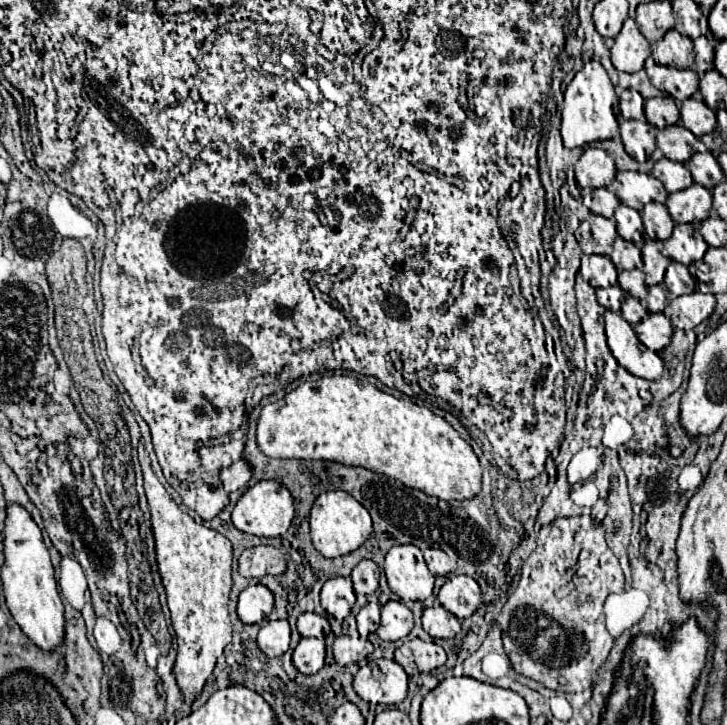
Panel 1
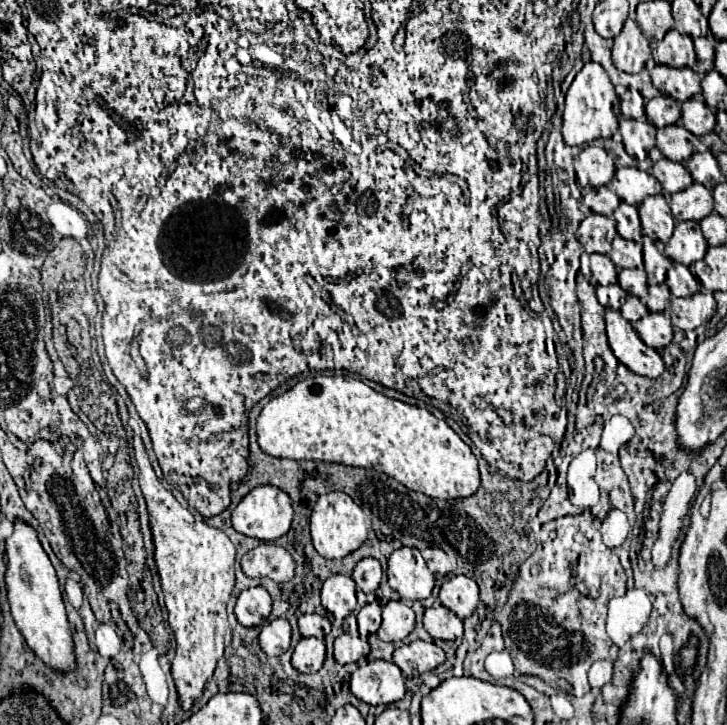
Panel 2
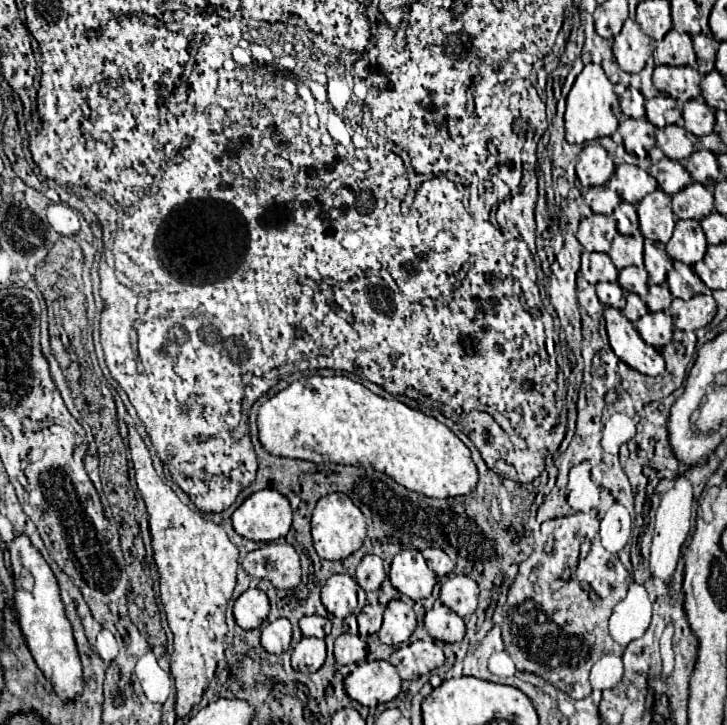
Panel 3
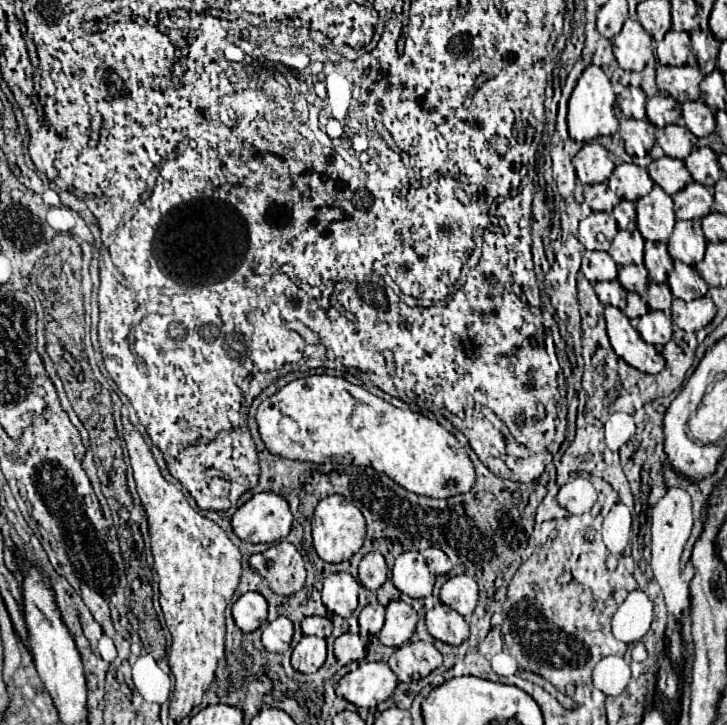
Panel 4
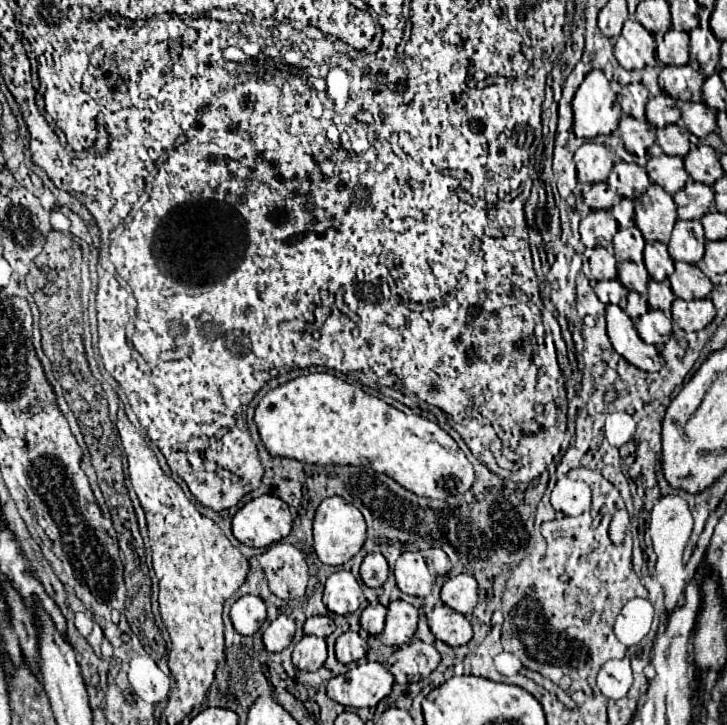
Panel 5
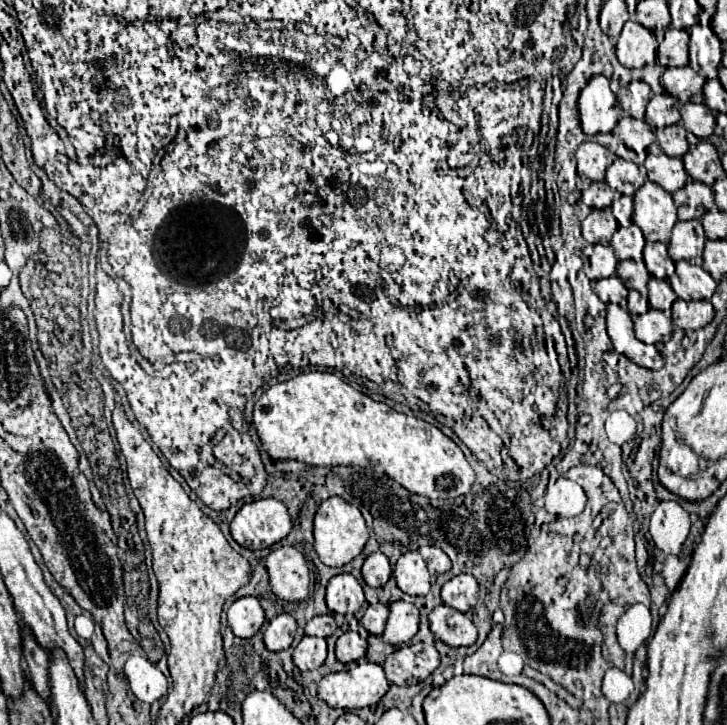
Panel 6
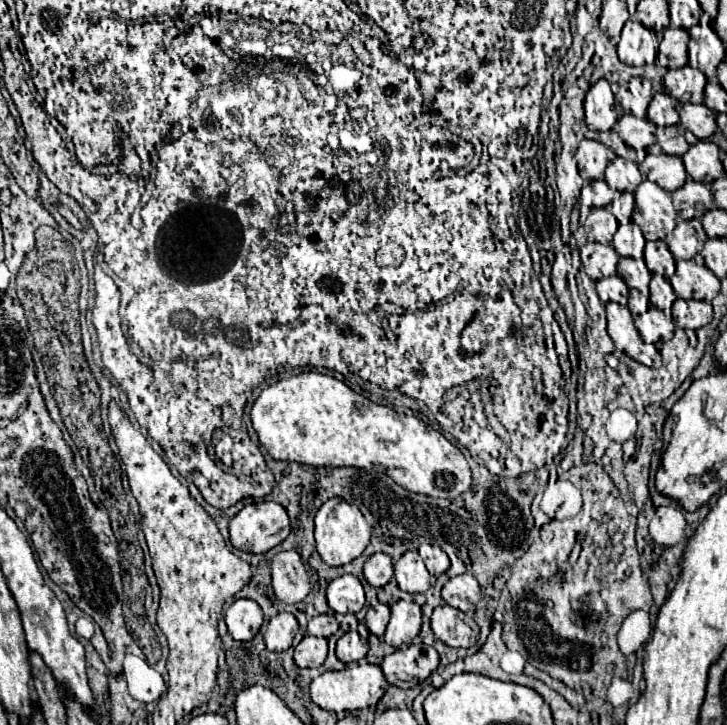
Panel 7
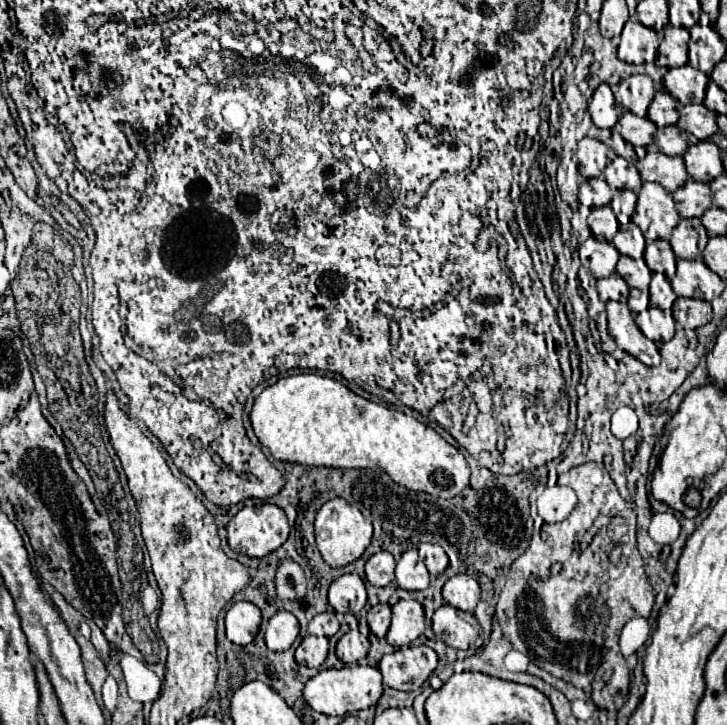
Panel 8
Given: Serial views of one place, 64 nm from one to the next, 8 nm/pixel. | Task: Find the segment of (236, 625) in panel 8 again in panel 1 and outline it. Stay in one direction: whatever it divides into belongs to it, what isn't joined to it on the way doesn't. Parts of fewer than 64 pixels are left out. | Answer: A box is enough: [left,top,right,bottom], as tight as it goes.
[238,584,274,624]

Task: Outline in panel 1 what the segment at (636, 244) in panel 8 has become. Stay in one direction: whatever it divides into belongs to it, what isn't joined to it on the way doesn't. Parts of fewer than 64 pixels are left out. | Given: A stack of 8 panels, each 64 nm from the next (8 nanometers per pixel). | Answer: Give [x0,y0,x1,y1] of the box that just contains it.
[610,238,643,270]

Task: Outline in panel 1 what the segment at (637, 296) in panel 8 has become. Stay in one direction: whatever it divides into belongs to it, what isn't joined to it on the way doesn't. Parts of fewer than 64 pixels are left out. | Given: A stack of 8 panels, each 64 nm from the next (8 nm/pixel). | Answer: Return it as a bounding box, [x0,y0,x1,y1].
[622,296,648,324]

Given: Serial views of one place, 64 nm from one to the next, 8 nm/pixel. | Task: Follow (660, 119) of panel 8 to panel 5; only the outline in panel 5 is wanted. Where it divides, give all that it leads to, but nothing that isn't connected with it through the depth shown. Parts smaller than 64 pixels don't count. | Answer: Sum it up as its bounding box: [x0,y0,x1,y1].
[646,94,680,128]

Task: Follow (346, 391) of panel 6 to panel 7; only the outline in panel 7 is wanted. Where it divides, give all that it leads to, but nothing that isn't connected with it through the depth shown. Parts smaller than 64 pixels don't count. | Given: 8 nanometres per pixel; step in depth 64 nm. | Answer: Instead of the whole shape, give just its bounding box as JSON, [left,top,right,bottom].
[250,372,472,498]

